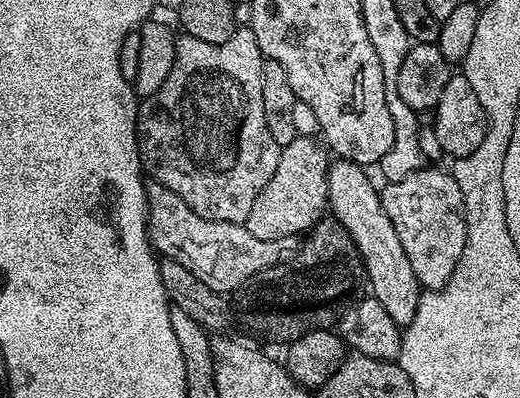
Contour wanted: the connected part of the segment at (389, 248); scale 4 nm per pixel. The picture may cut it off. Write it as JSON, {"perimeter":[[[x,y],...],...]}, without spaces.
{"perimeter":[[[337,159],[328,169],[328,208],[358,246],[364,259],[366,284],[372,287],[371,299],[382,302],[386,314],[390,314],[396,324],[406,326],[414,318],[414,310],[418,310],[422,289],[418,278],[414,278],[406,250],[402,250],[402,242],[398,242],[394,222],[390,222],[382,206],[377,185],[372,185],[364,172],[367,171],[359,164]]]}

